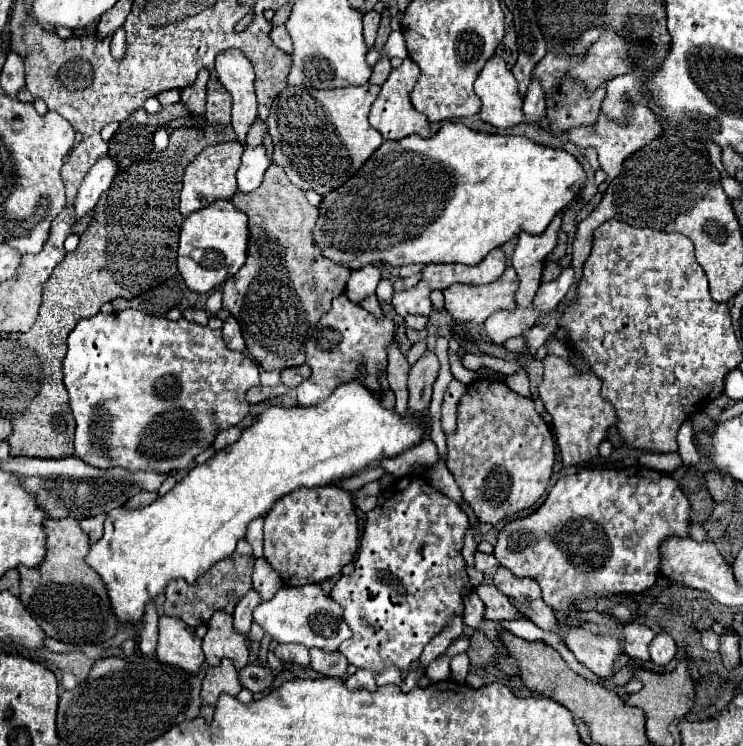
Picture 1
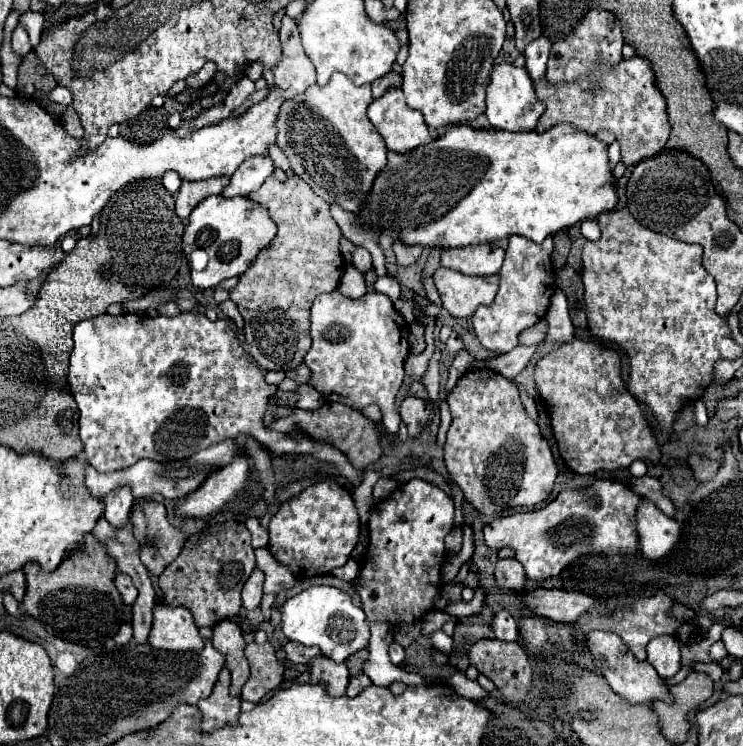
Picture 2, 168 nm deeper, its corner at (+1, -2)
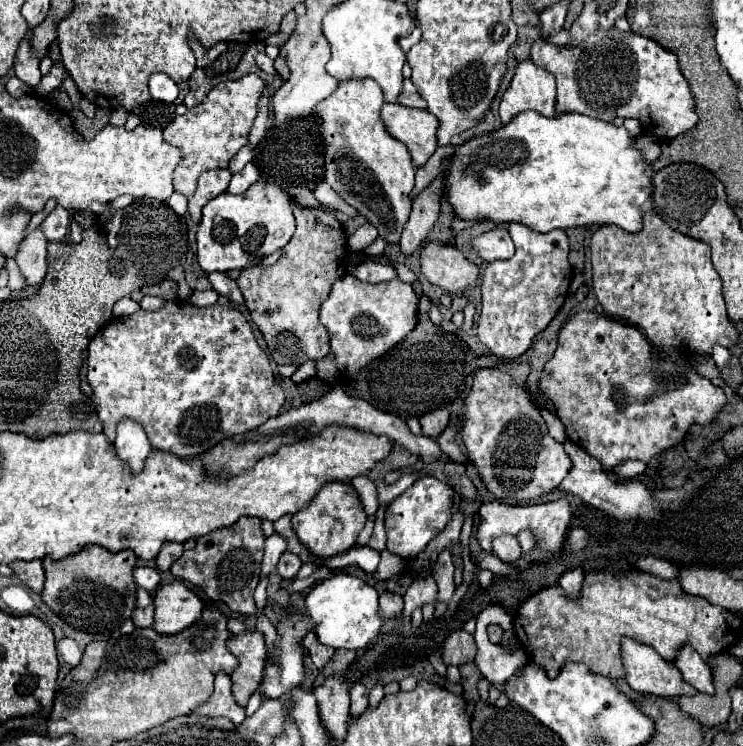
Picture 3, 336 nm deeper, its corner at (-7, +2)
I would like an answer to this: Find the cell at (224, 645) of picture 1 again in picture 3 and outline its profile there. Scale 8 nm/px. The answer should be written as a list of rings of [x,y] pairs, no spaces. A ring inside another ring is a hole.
[[[258,631],[244,632],[228,640],[228,650],[238,658],[238,668],[232,672],[232,694],[238,706],[246,706],[248,698],[262,682],[266,664],[266,644]]]

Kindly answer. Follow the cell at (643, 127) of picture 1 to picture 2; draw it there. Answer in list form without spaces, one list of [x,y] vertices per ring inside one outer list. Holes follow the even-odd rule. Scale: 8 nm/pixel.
[[[634,56],[630,60],[622,60],[618,66],[610,70],[596,70],[570,86],[550,86],[546,80],[540,80],[538,84],[534,84],[534,88],[538,100],[542,100],[542,104],[546,106],[536,124],[536,132],[540,134],[560,122],[574,124],[588,134],[610,130],[620,144],[620,154],[626,168],[638,164],[642,158],[654,156],[668,142],[670,122],[666,116],[666,102],[654,86],[654,74],[646,58]]]

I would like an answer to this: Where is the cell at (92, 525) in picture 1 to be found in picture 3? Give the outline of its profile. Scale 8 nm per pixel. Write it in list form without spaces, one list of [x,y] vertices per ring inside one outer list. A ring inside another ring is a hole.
[[[150,604],[146,608],[136,608],[132,614],[132,622],[136,628],[148,628],[154,622],[154,605]]]

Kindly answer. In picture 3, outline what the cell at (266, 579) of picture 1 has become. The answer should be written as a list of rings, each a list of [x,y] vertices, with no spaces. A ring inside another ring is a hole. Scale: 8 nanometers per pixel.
[[[284,552],[284,554],[280,556],[280,562],[278,562],[278,572],[280,572],[280,576],[282,576],[284,580],[288,580],[288,578],[292,578],[292,576],[300,570],[300,566],[302,566],[302,560],[300,560],[296,554]]]

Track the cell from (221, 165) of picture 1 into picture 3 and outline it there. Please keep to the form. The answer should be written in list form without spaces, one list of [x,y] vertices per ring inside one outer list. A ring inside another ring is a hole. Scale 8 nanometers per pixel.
[[[212,170],[212,172],[204,172],[198,180],[198,188],[194,192],[194,196],[188,200],[188,214],[194,222],[200,222],[202,218],[202,208],[206,206],[206,202],[210,202],[212,198],[216,198],[218,194],[224,194],[228,188],[228,182],[232,178],[232,172],[226,170]]]

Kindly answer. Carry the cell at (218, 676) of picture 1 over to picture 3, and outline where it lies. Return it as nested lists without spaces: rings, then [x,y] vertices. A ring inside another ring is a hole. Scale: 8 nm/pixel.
[[[220,672],[214,680],[214,692],[212,696],[200,704],[194,712],[196,714],[202,714],[202,716],[210,716],[210,718],[220,718],[220,716],[226,716],[230,718],[236,726],[246,718],[244,714],[244,708],[240,708],[236,702],[234,702],[234,696],[232,696],[232,682],[230,682],[230,676]]]

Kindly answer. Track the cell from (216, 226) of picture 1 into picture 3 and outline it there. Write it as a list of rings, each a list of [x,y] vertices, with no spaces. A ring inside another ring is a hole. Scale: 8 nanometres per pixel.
[[[254,182],[244,194],[234,196],[224,192],[210,200],[202,210],[202,222],[196,234],[198,240],[198,264],[204,272],[230,272],[242,270],[248,266],[256,266],[262,258],[270,256],[272,252],[284,248],[294,234],[294,214],[292,214],[292,200],[290,196],[276,184],[270,182]]]

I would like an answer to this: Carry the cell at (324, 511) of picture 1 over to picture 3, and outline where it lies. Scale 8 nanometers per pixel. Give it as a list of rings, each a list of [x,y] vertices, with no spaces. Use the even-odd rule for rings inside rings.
[[[330,482],[326,484],[314,498],[312,502],[296,512],[292,516],[292,526],[300,538],[300,542],[316,556],[320,558],[330,558],[334,554],[342,554],[350,550],[356,544],[356,536],[366,524],[366,512],[364,506],[352,488],[352,484],[344,482]]]

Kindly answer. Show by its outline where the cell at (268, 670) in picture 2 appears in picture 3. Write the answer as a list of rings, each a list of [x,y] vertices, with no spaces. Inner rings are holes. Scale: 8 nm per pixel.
[[[242,516],[236,524],[232,524],[228,528],[220,528],[220,530],[210,532],[210,534],[202,536],[200,540],[196,540],[196,546],[192,550],[184,550],[182,558],[178,558],[170,570],[172,570],[174,578],[194,584],[214,602],[222,602],[222,592],[238,592],[238,596],[230,596],[230,600],[226,600],[226,606],[230,606],[232,610],[248,608],[246,614],[256,615],[258,618],[256,626],[266,638],[266,648],[272,650],[274,640],[276,640],[276,628],[266,618],[266,614],[258,612],[256,602],[254,602],[254,590],[260,580],[262,548],[264,548],[264,532],[260,528],[260,520]]]

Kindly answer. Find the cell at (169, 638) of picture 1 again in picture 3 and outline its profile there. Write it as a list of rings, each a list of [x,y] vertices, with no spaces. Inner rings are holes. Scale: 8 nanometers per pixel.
[[[180,580],[162,584],[154,596],[154,630],[176,634],[202,616],[200,598]]]

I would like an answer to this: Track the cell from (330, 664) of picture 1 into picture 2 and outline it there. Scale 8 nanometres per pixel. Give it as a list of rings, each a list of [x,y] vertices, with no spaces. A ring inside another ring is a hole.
[[[316,656],[314,660],[308,662],[310,666],[310,682],[326,682],[328,684],[328,692],[332,696],[342,696],[346,692],[350,674],[346,664],[336,664],[326,656]]]

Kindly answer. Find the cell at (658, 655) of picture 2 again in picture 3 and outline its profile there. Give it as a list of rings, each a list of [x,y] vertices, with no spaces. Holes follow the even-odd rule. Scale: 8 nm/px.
[[[684,646],[676,656],[676,668],[682,672],[684,680],[692,684],[698,692],[714,694],[712,684],[712,668],[702,660],[702,656],[692,648]]]

